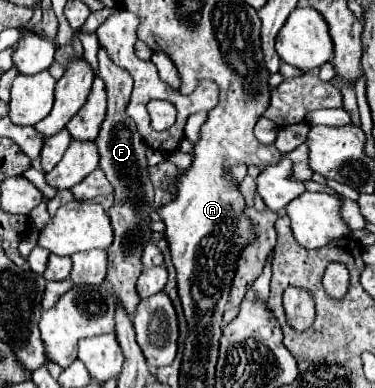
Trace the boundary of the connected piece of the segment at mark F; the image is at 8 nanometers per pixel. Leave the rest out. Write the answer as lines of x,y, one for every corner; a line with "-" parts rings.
99,45
97,59
99,59
99,77
107,85
107,117
105,117
99,137
97,137
97,147
99,147
99,155
101,155
99,169
105,173
105,177
113,185
113,195
115,195
113,207
109,209
115,241
107,249
109,267
107,267
107,275
105,275
103,283
111,285
111,291
113,291
113,297
117,299
117,303
123,303
123,309
127,311
127,315
133,317
135,307
141,301
141,297
137,293
137,279
143,271
141,253
153,235
151,217
149,217
149,213
153,209
153,183
149,179
149,165
147,165
147,157
145,157
147,145
143,143
133,119
129,119
125,113
129,95
131,95
131,87
133,87
131,75
127,75
127,71
123,71
123,67
115,67
115,63
111,63
111,57
107,55
107,49
103,45

